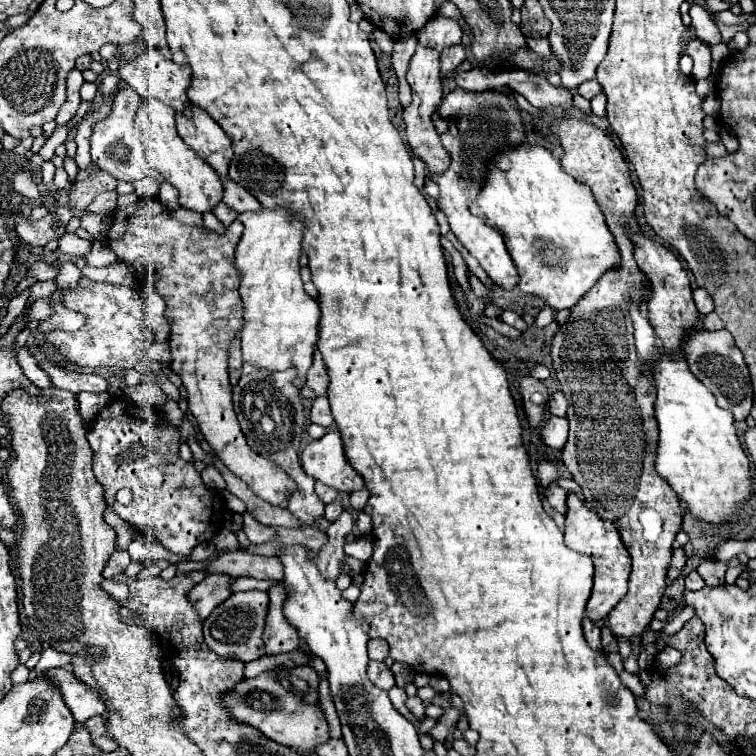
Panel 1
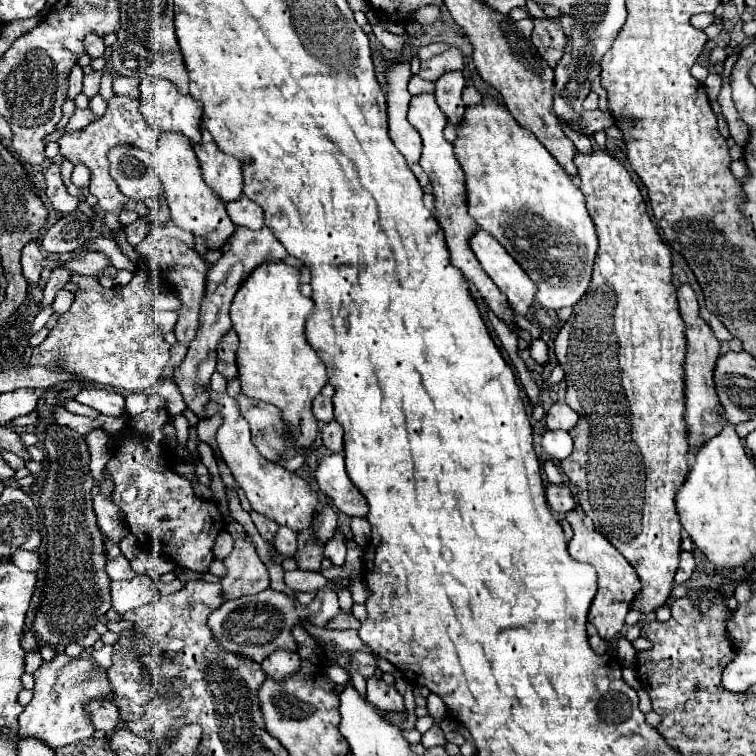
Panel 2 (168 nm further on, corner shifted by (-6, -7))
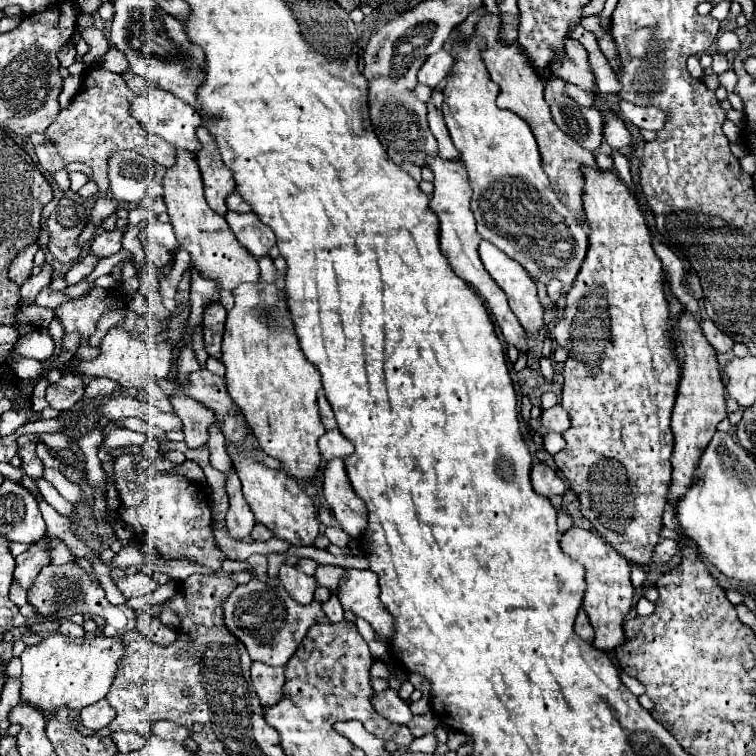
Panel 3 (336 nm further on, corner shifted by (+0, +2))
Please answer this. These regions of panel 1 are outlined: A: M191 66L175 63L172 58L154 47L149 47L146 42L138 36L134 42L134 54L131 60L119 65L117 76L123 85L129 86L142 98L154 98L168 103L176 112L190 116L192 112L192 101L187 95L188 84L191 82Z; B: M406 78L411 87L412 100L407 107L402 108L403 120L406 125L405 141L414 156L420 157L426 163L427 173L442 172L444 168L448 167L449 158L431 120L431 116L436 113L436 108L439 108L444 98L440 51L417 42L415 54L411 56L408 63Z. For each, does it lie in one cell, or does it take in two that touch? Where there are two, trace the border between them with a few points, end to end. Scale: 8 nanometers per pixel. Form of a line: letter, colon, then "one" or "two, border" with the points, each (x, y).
A: one
B: one

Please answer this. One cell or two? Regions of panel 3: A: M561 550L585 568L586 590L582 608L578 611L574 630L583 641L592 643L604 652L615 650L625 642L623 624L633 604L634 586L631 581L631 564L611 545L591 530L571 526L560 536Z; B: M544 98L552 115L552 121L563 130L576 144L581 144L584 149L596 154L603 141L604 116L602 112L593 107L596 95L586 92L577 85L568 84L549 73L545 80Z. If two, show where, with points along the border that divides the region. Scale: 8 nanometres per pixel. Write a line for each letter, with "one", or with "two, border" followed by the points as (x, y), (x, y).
A: two, border (581, 608), (587, 615), (593, 629), (594, 638), (592, 643)
B: two, border (568, 84), (565, 92), (569, 96), (583, 106), (592, 106)

